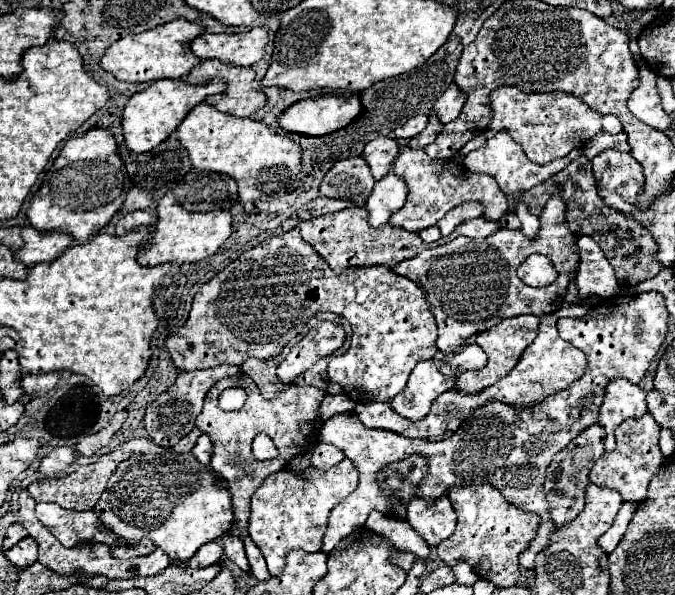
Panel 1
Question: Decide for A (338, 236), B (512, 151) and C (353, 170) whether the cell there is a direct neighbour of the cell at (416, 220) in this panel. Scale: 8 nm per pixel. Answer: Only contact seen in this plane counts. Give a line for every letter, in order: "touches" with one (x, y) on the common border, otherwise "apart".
A: touches (401, 228)
B: touches (490, 176)
C: apart

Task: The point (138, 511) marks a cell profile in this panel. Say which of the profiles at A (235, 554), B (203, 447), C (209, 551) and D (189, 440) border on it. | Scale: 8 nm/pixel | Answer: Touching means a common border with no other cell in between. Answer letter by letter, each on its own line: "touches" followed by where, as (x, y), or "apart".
A: touches (223, 532)
B: touches (198, 460)
C: touches (198, 549)
D: touches (180, 452)

